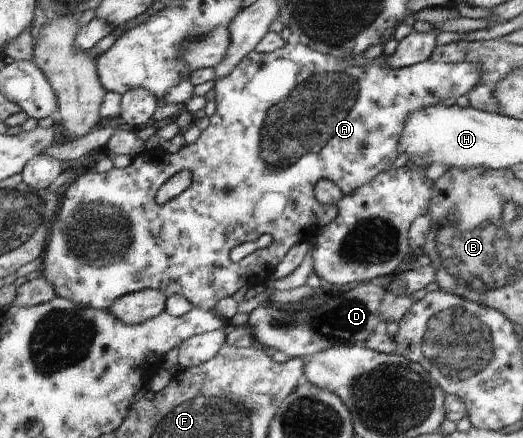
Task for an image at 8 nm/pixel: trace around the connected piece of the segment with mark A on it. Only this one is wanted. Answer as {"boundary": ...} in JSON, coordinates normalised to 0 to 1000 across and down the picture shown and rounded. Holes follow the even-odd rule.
{"boundary":[[[560,91],[553,94],[551,100],[547,100],[541,110],[535,110],[533,114],[528,114],[526,119],[520,121],[493,121],[491,116],[480,116],[476,123],[470,123],[463,137],[457,139],[457,146],[436,169],[430,171],[426,178],[413,180],[409,192],[409,201],[403,210],[403,221],[413,228],[415,237],[415,251],[413,258],[403,267],[403,283],[382,306],[382,315],[371,324],[371,329],[356,329],[352,338],[344,338],[337,352],[315,352],[308,345],[306,338],[283,342],[279,340],[273,352],[268,352],[266,356],[260,356],[256,363],[252,363],[252,374],[245,379],[243,384],[237,386],[222,386],[216,384],[210,388],[207,395],[193,395],[189,397],[187,393],[180,388],[170,388],[164,393],[164,397],[157,397],[149,409],[141,411],[141,416],[130,425],[130,429],[122,432],[117,441],[117,457],[115,457],[115,470],[113,479],[109,482],[109,498],[105,500],[105,507],[98,514],[96,521],[96,543],[92,543],[92,557],[90,566],[86,568],[86,580],[80,587],[80,605],[76,614],[82,621],[82,630],[88,635],[88,642],[92,646],[99,648],[99,655],[103,658],[103,664],[107,667],[109,678],[117,678],[122,683],[132,683],[134,687],[140,687],[145,694],[157,694],[159,699],[168,699],[185,708],[201,708],[207,705],[226,685],[235,680],[239,674],[250,671],[250,669],[260,669],[266,664],[273,664],[275,660],[310,660],[314,671],[321,678],[327,678],[333,671],[342,671],[344,676],[352,678],[363,694],[367,694],[367,701],[377,701],[379,705],[398,710],[398,708],[409,708],[413,701],[413,694],[424,685],[424,680],[434,680],[444,676],[444,671],[451,671],[459,658],[474,658],[474,664],[478,669],[489,669],[495,662],[505,662],[509,658],[509,644],[512,644],[518,632],[522,630],[524,616],[528,614],[528,607],[539,596],[539,589],[547,584],[547,580],[568,557],[574,553],[593,553],[600,539],[608,539],[608,534],[616,527],[616,521],[621,521],[629,509],[635,509],[641,500],[642,493],[646,491],[646,475],[635,468],[616,468],[612,466],[600,445],[600,425],[604,416],[608,416],[612,409],[629,409],[639,416],[654,436],[656,445],[673,445],[679,436],[683,436],[688,427],[694,427],[702,418],[709,418],[713,409],[721,400],[727,400],[730,393],[748,388],[753,379],[753,372],[757,370],[757,363],[761,361],[765,347],[763,347],[763,329],[767,324],[767,308],[772,295],[772,288],[778,283],[778,276],[782,274],[782,267],[790,260],[790,253],[803,253],[805,249],[816,247],[816,244],[826,244],[828,240],[839,237],[839,235],[860,235],[868,233],[872,226],[876,226],[880,219],[885,217],[895,217],[899,210],[902,210],[904,203],[910,203],[924,178],[929,178],[929,148],[918,148],[916,144],[899,144],[899,142],[880,142],[880,144],[837,144],[832,139],[822,139],[816,135],[815,139],[803,142],[801,146],[784,151],[784,153],[774,153],[774,155],[748,155],[742,153],[742,146],[715,146],[715,142],[702,142],[700,151],[673,151],[673,146],[662,146],[658,142],[658,135],[650,135],[646,130],[639,130],[633,126],[620,126],[618,121],[606,119],[602,112],[591,110],[587,103],[577,103],[576,98],[568,98]],[[348,388],[361,388],[367,395],[367,422],[359,429],[354,432],[342,447],[337,447],[331,457],[325,457],[323,461],[317,461],[315,466],[300,466],[298,463],[298,443],[300,436],[321,413],[325,406],[331,406],[335,397],[346,393]],[[503,537],[514,537],[520,539],[520,557],[512,562],[512,566],[505,566],[501,571],[489,571],[484,580],[478,580],[476,584],[470,584],[465,594],[459,594],[455,600],[444,598],[440,594],[440,575],[442,571],[457,559],[463,559],[465,555],[470,553],[488,553],[491,550],[499,539]]]}

